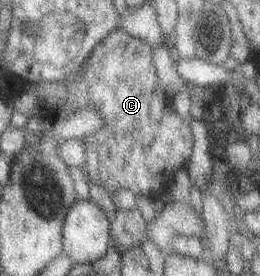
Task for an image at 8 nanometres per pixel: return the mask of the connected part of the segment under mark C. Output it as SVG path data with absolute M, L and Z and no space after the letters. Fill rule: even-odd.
M113 30L92 47L88 59L83 62L84 67L79 78L72 85L65 86L58 82L33 83L35 102L38 102L43 110L42 120L49 117L66 118L88 105L94 105L100 111L102 123L100 127L90 137L80 139L82 145L86 147L84 149L86 161L82 163L80 169L88 185L90 183L100 185L110 195L120 189L128 189L134 196L156 197L156 193L164 193L158 189L168 187L171 184L171 176L175 172L187 169L192 153L192 134L188 122L180 119L176 112L168 107L170 97L158 85L150 59L150 50L149 45L142 40L130 37L123 31Z

